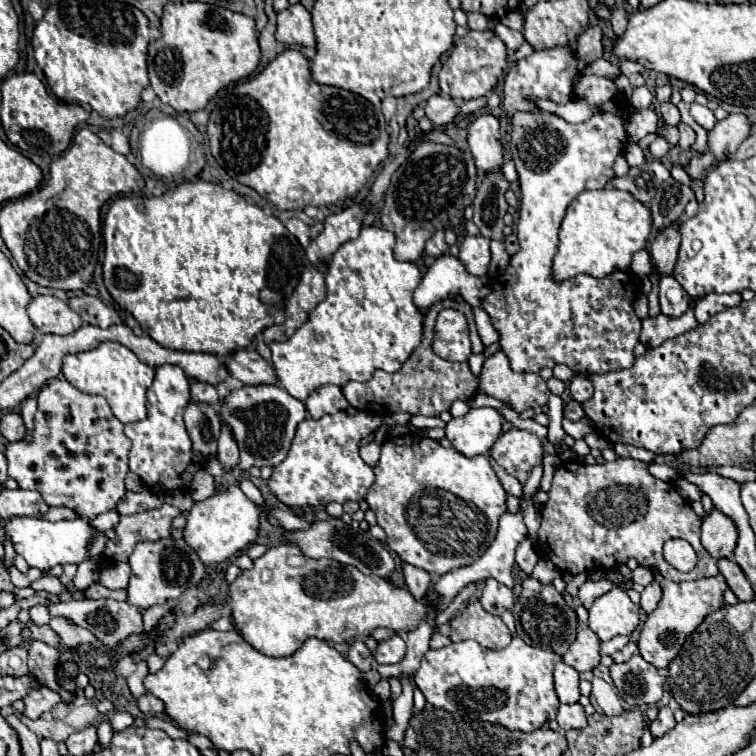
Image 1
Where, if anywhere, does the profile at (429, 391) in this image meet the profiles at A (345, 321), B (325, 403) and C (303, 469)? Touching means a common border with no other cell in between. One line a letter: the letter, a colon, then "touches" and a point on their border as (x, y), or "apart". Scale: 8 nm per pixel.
A: touches (402, 363)
B: touches (345, 396)
C: touches (370, 412)

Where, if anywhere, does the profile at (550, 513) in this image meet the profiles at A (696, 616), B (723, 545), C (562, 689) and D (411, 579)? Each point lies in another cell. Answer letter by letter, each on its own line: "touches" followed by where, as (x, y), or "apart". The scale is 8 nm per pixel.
A: touches (685, 580)
B: touches (702, 545)
C: apart
D: apart

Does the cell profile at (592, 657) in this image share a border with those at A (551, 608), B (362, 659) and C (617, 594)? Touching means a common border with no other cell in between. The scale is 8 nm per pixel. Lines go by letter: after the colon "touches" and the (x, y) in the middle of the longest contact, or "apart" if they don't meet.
A: touches (573, 642)
B: apart
C: touches (594, 633)

